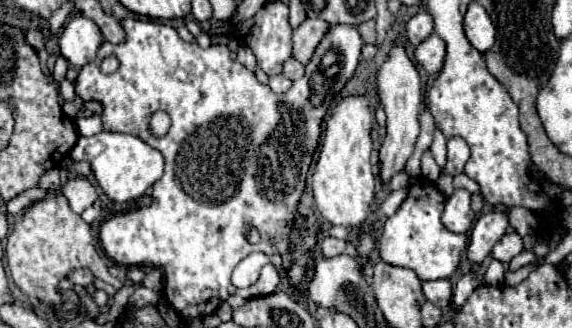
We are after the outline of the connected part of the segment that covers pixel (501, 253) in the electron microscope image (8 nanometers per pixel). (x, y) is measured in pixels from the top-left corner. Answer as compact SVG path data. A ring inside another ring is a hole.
M512 233L512 235L504 235L494 247L492 247L492 257L502 261L502 263L508 263L512 257L516 257L518 253L524 251L524 245L522 245L522 237L518 233Z

